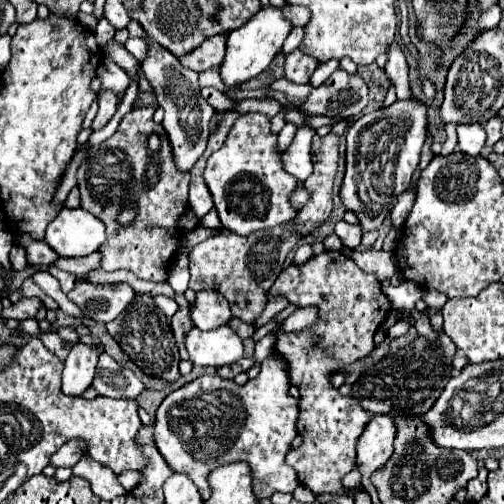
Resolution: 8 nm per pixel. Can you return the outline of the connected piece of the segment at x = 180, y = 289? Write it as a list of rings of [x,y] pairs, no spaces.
[[[180,255],[174,265],[170,267],[170,285],[174,289],[174,293],[184,293],[188,289],[188,255]]]

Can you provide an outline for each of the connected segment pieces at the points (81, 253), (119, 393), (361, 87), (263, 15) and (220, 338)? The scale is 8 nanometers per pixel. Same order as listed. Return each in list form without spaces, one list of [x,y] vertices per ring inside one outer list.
[[[62,209],[46,229],[46,243],[60,257],[86,257],[106,241],[104,223],[86,209]]]
[[[108,353],[100,355],[92,387],[100,395],[116,397],[116,399],[122,399],[122,397],[136,399],[144,391],[144,385],[140,383],[140,379],[130,369],[118,365]]]
[[[342,69],[334,71],[320,87],[316,87],[300,109],[308,115],[326,115],[348,119],[360,113],[368,103],[368,87],[360,75],[350,75]]]
[[[274,5],[262,7],[246,25],[228,33],[228,37],[226,37],[226,57],[220,65],[222,81],[226,85],[234,87],[234,85],[242,85],[248,79],[260,75],[272,63],[272,59],[282,51],[284,39],[288,37],[290,31],[292,31],[292,23],[284,17],[280,7],[274,7]]]
[[[192,327],[184,337],[186,351],[192,365],[200,367],[222,367],[242,359],[242,339],[228,327],[200,331]]]

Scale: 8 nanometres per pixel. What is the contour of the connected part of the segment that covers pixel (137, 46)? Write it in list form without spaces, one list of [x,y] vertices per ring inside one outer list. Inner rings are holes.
[[[128,39],[128,41],[126,41],[126,49],[128,49],[138,61],[146,59],[148,49],[146,49],[146,41],[144,41],[144,39]]]

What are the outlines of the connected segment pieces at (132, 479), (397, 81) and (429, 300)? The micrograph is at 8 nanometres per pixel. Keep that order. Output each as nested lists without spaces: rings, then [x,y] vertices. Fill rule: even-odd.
[[[126,471],[126,473],[118,475],[118,481],[122,481],[122,487],[124,487],[126,491],[130,491],[130,489],[134,489],[134,485],[138,485],[140,473],[138,473],[138,471]]]
[[[394,41],[394,45],[390,45],[388,49],[388,61],[384,65],[384,71],[388,73],[388,77],[392,77],[398,99],[410,99],[412,93],[408,87],[408,65],[398,41]]]
[[[426,289],[424,295],[422,295],[422,299],[424,299],[424,303],[426,303],[430,309],[436,309],[436,311],[440,311],[442,305],[448,301],[448,297],[446,297],[444,293],[434,291],[434,289]]]

